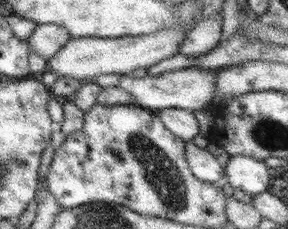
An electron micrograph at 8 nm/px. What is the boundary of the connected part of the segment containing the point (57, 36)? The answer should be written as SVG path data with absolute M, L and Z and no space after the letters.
M39 24L28 43L46 59L50 59L71 38L69 31L58 24Z

